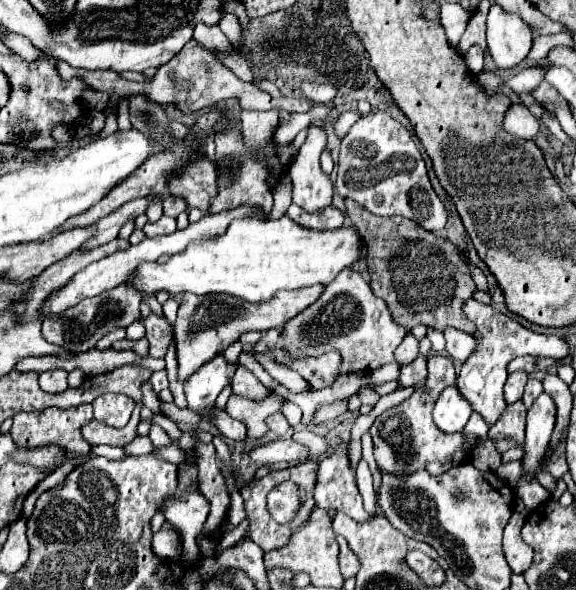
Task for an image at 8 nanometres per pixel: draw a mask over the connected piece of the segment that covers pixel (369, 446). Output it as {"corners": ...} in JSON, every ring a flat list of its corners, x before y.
{"corners":[[369,431,363,434,363,436,361,437,361,445,362,445,362,458,368,463,373,477,373,486,376,498,376,515,378,515,377,511,379,510,379,504,378,504,377,490,381,485,382,478,373,456,373,442]]}

